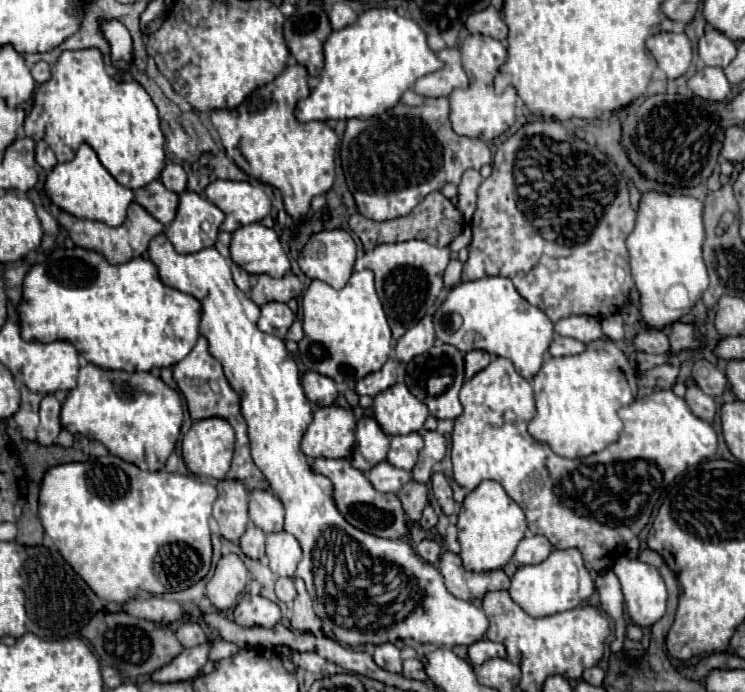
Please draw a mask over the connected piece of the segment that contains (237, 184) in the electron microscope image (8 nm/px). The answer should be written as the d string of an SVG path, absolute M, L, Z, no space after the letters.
M212 181L206 187L206 199L224 211L226 221L220 229L228 233L234 233L242 225L258 223L270 213L266 191L248 181Z

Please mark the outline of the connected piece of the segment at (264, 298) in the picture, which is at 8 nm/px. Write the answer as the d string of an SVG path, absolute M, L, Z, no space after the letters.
M286 273L284 277L276 279L270 275L258 275L258 283L250 291L250 299L262 307L270 301L288 303L290 299L302 293L302 283L294 273Z

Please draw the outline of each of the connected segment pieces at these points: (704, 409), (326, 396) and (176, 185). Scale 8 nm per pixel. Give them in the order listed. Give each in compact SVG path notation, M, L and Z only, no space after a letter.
M696 385L688 387L684 399L686 399L690 411L696 417L700 417L704 421L712 421L714 419L714 415L716 415L716 403L714 403L714 399L710 395L706 395L704 391L700 391L700 387L696 387Z
M306 371L302 375L302 387L304 387L304 393L306 397L320 405L320 407L326 407L326 405L332 405L338 397L338 391L336 391L336 385L330 377L326 375L320 375L316 371Z
M166 163L166 167L162 169L162 175L160 175L160 181L170 191L180 193L186 189L186 171L176 163Z

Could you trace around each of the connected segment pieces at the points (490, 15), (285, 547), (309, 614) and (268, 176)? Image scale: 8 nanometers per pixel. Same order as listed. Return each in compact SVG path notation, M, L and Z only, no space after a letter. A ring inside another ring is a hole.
M490 5L484 11L478 11L476 15L470 15L466 19L466 29L470 33L480 33L480 35L488 35L492 39L504 41L508 27L504 25L504 21L500 19L500 13Z
M286 531L268 535L266 537L266 555L270 559L270 569L276 575L294 579L296 567L302 559L302 549L294 535L288 535Z
M296 577L294 585L296 585L298 595L296 595L294 605L292 605L292 611L294 611L294 617L290 619L292 627L296 631L310 631L314 635L322 635L322 621L312 609L312 599L304 587L304 581L300 577Z
M300 65L286 67L272 83L256 89L244 103L236 109L238 113L238 129L242 133L240 137L240 151L250 163L250 175L258 179L260 183L266 183L270 187L276 187L282 195L284 209L292 217L294 223L302 223L310 211L310 201L316 195L324 195L332 183L334 183L334 155L338 137L336 133L324 123L324 121L312 121L312 123L298 123L294 119L294 107L300 97L308 97L308 73Z

